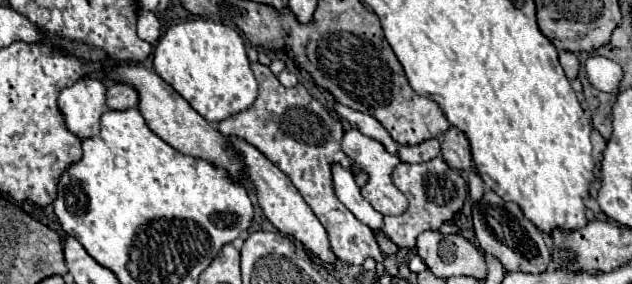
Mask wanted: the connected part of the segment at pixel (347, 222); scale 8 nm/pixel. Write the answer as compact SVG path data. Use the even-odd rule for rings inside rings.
M255 62L251 68L259 82L257 100L247 110L221 120L217 130L225 136L241 136L291 178L303 200L311 206L311 210L315 210L315 216L325 226L331 248L341 262L355 266L361 266L365 258L383 262L383 252L379 250L373 230L367 224L359 222L353 212L349 212L337 200L333 192L333 180L329 180L329 160L337 160L339 164L345 164L345 168L351 168L351 160L341 150L341 122L331 118L329 112L305 90L303 84L285 88L269 70L269 66Z

